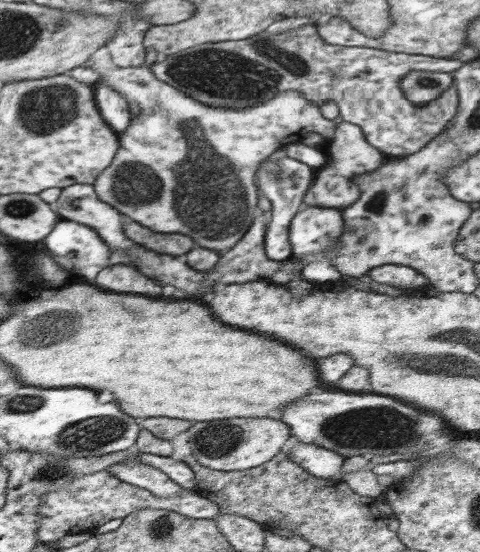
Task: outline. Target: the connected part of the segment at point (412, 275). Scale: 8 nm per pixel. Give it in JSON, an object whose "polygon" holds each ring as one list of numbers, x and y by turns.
{"polygon":[[382,265,366,271,371,282,390,285,392,288,418,288,427,284,425,276,413,268,401,265]]}

